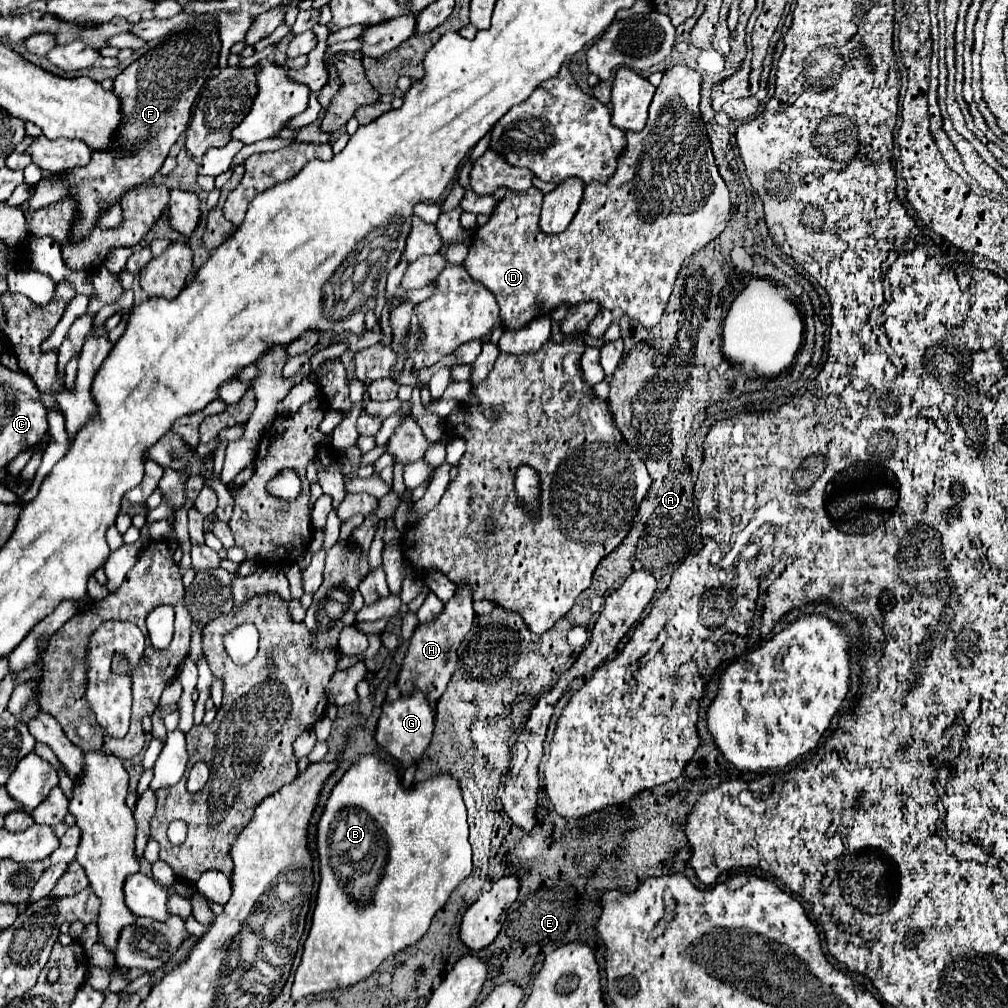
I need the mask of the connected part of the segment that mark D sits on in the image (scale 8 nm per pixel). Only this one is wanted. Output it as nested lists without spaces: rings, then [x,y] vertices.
[[[672,66],[664,72],[662,76],[662,82],[660,86],[656,88],[656,94],[654,94],[654,100],[650,104],[650,116],[648,116],[648,122],[646,122],[646,128],[638,134],[626,134],[626,140],[628,140],[628,146],[626,150],[622,152],[622,158],[618,162],[618,170],[614,174],[614,178],[610,178],[610,184],[596,184],[592,182],[586,190],[584,190],[584,198],[580,202],[580,210],[576,212],[574,220],[570,222],[568,230],[564,230],[562,234],[542,234],[540,228],[538,228],[538,220],[540,220],[540,206],[542,206],[542,192],[538,188],[530,188],[526,194],[506,194],[500,202],[498,202],[498,208],[492,212],[488,224],[480,226],[478,232],[472,236],[472,244],[470,244],[470,252],[468,252],[468,258],[464,262],[468,274],[478,280],[480,284],[484,284],[494,296],[496,296],[496,302],[500,306],[500,320],[502,320],[502,326],[506,328],[522,328],[526,326],[530,320],[538,318],[538,316],[548,316],[552,314],[560,304],[568,302],[568,304],[580,304],[580,302],[588,302],[588,300],[598,300],[604,308],[608,310],[622,310],[626,316],[638,320],[642,326],[646,328],[652,328],[660,322],[662,314],[664,314],[664,308],[668,304],[668,298],[672,294],[672,288],[674,288],[674,280],[682,268],[682,262],[692,256],[694,252],[700,252],[706,244],[710,244],[714,238],[718,238],[718,234],[726,228],[728,220],[730,220],[730,192],[724,184],[724,180],[720,178],[718,174],[718,168],[714,164],[714,156],[712,156],[712,150],[710,150],[710,140],[708,140],[708,134],[706,134],[706,126],[700,118],[700,110],[698,110],[698,104],[700,104],[700,86],[702,86],[702,76],[688,68],[688,66]]]

